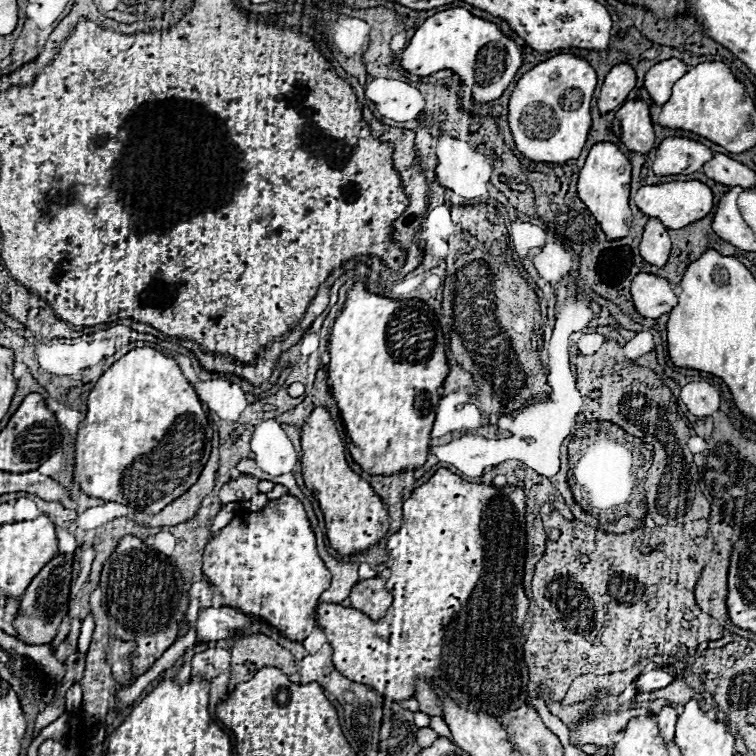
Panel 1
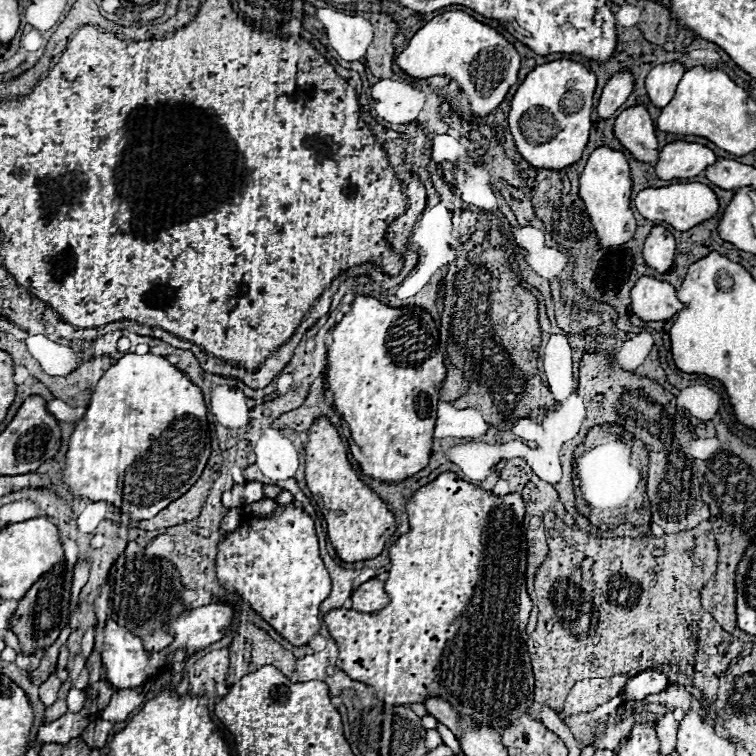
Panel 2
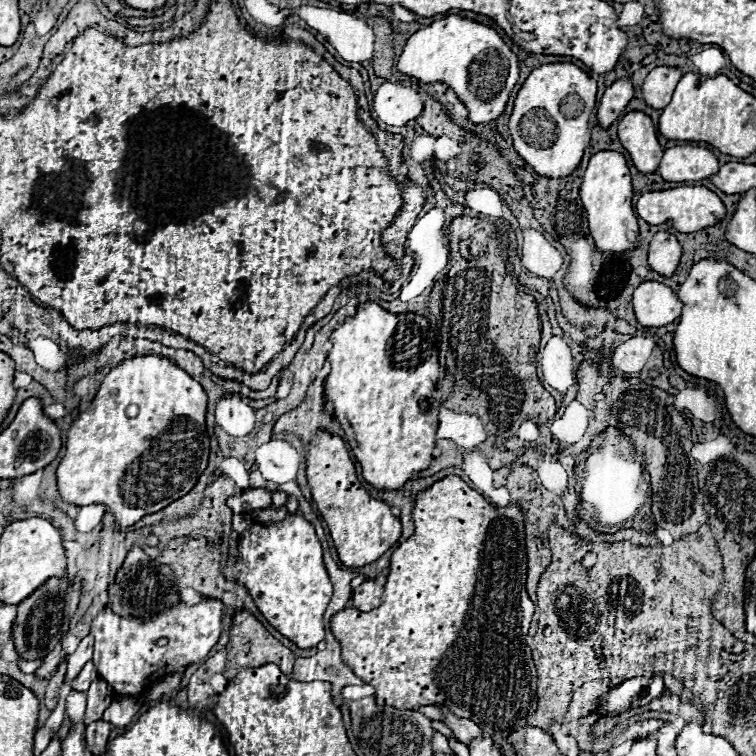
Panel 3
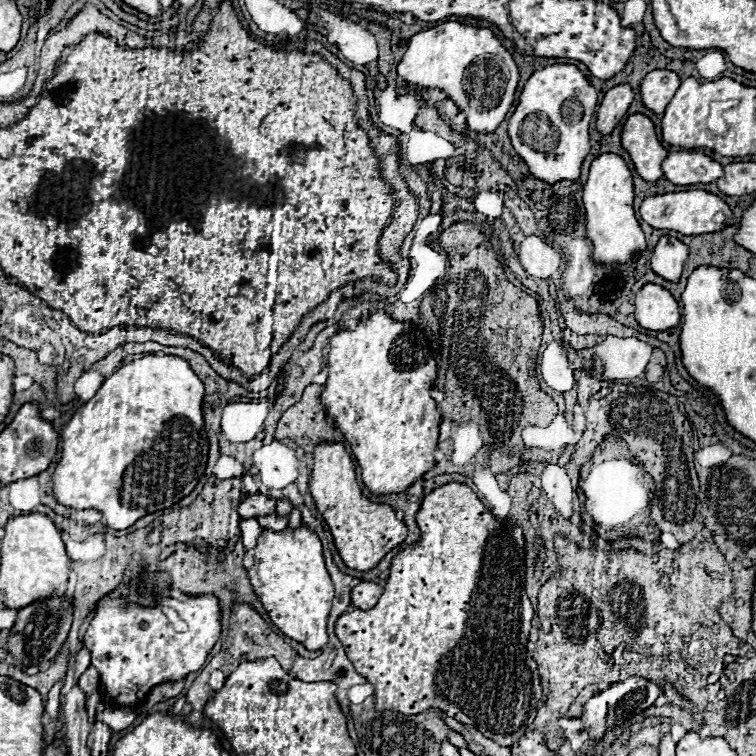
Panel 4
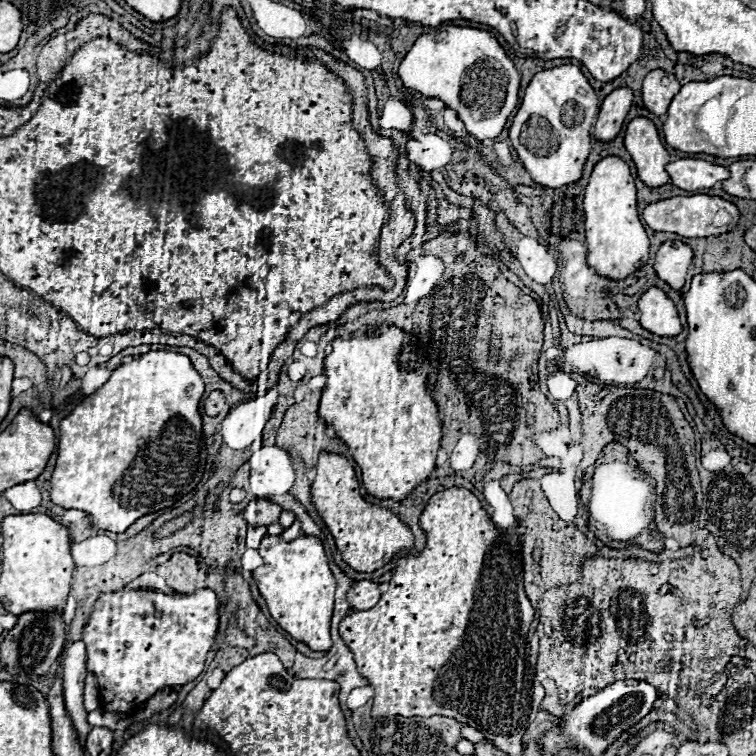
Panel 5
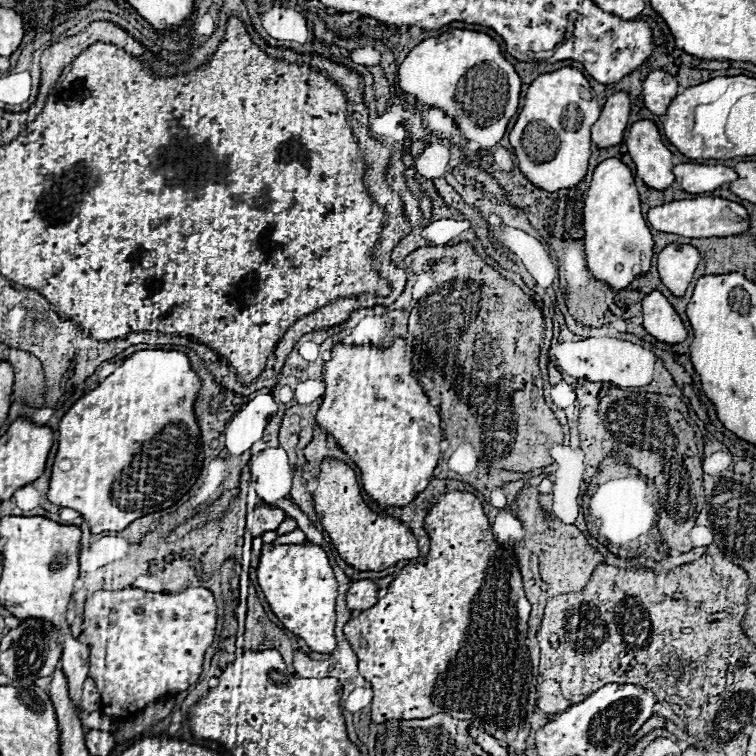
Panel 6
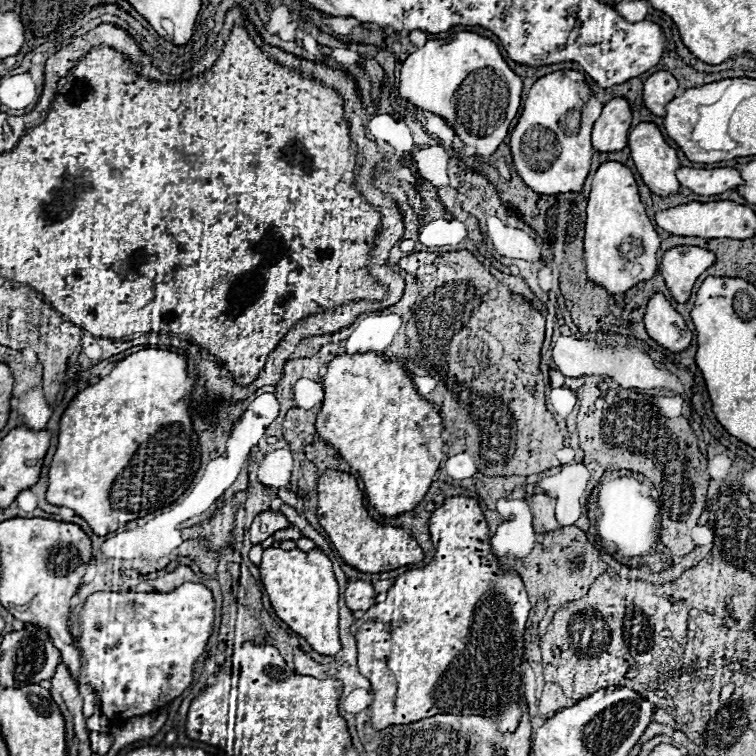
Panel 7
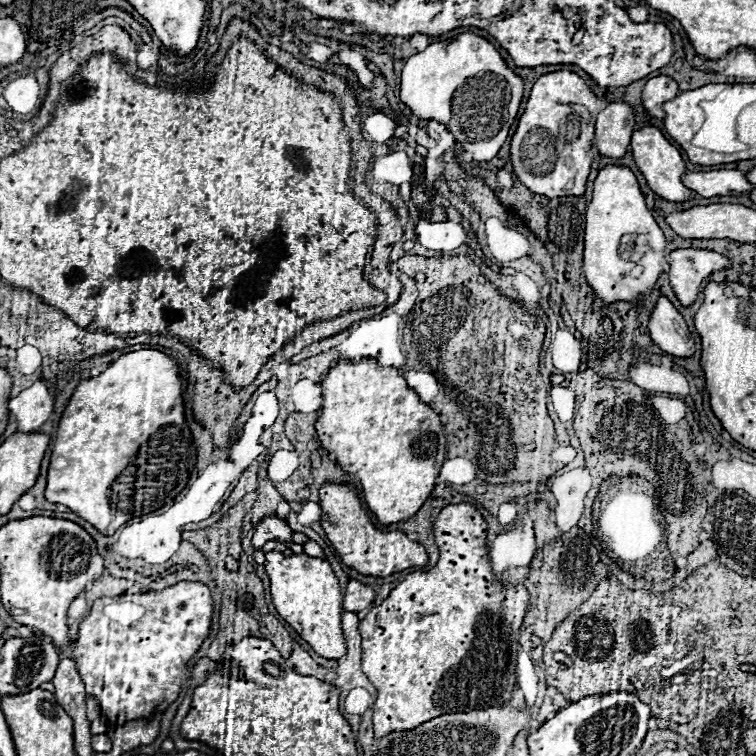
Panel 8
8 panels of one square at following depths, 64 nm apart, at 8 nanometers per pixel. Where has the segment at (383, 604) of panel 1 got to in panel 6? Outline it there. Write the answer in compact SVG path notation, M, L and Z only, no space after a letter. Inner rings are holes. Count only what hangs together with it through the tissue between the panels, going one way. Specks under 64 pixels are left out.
M356 580L348 588L346 602L350 610L368 610L378 602L378 586L372 580Z

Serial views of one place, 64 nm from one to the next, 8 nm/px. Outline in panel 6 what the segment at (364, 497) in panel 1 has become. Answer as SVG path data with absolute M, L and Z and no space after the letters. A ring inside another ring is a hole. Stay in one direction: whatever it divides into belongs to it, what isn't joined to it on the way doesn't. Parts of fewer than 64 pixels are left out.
M324 458L320 464L318 486L314 490L314 508L342 560L360 572L380 572L396 562L418 558L418 544L412 532L400 520L372 512L360 496L356 472L344 462Z

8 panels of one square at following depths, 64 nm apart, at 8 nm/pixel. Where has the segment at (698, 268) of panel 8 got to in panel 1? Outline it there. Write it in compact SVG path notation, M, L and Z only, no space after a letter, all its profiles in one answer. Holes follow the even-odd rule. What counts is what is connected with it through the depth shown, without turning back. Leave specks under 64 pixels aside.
M650 218L644 226L644 234L640 240L640 256L646 262L662 268L670 256L670 248L672 240L668 236L668 230L656 218Z

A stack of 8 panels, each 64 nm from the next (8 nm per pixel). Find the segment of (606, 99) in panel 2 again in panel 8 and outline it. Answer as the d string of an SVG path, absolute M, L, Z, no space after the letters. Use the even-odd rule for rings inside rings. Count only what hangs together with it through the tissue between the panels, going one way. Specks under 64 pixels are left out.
M626 102L608 104L596 118L596 148L602 156L620 158L628 152L634 132L634 112Z

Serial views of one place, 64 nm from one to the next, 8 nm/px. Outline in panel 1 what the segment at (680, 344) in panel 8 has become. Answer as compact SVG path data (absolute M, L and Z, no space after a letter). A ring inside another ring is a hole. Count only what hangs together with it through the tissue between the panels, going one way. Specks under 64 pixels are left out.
M640 272L632 280L632 302L642 316L660 318L676 306L678 296L672 292L672 284L666 278Z

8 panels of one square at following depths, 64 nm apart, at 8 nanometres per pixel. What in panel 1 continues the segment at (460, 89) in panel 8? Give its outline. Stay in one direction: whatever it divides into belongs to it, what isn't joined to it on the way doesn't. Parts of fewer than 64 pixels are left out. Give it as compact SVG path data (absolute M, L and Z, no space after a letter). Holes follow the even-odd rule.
M450 8L430 16L412 36L402 52L402 66L416 76L430 76L438 70L454 70L472 88L476 102L490 102L508 88L522 64L518 44L498 24L470 14L466 8Z

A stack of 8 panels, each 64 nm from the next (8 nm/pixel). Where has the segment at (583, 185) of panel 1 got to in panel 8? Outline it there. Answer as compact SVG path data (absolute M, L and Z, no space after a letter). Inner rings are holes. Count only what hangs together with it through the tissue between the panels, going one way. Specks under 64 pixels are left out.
M616 164L604 166L596 180L594 180L594 190L592 190L592 200L588 204L586 212L586 238L584 238L584 274L588 284L594 288L594 292L604 300L604 302L638 302L640 296L650 294L654 284L658 282L660 274L664 272L664 244L666 238L658 224L654 222L644 196L640 192L636 176Z

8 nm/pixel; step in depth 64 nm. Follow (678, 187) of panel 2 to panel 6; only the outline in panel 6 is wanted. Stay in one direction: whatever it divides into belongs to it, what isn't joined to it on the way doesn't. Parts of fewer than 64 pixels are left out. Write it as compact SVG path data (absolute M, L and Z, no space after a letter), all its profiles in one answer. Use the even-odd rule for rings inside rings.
M692 198L692 200L674 200L674 202L666 202L662 206L654 206L648 210L646 214L650 226L658 232L666 232L666 234L678 234L678 236L686 236L686 238L712 238L712 234L716 236L732 236L732 234L742 234L748 230L750 226L750 218L744 206L724 200L724 198Z

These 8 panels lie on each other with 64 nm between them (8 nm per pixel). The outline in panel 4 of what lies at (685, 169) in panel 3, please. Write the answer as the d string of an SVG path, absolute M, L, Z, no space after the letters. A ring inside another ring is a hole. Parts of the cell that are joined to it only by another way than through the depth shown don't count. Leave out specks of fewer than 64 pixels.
M678 150L670 152L662 162L664 178L672 184L710 184L716 178L722 178L722 164L712 160L700 150Z

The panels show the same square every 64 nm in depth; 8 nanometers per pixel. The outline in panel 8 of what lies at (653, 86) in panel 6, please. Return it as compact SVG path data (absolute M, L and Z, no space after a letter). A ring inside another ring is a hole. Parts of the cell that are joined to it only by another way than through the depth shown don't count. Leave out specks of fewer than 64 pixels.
M656 76L656 78L650 78L644 86L644 92L642 92L642 104L644 108L648 110L650 116L654 118L664 118L664 110L660 108L664 102L676 98L678 94L678 84L676 80L672 80L670 76Z

